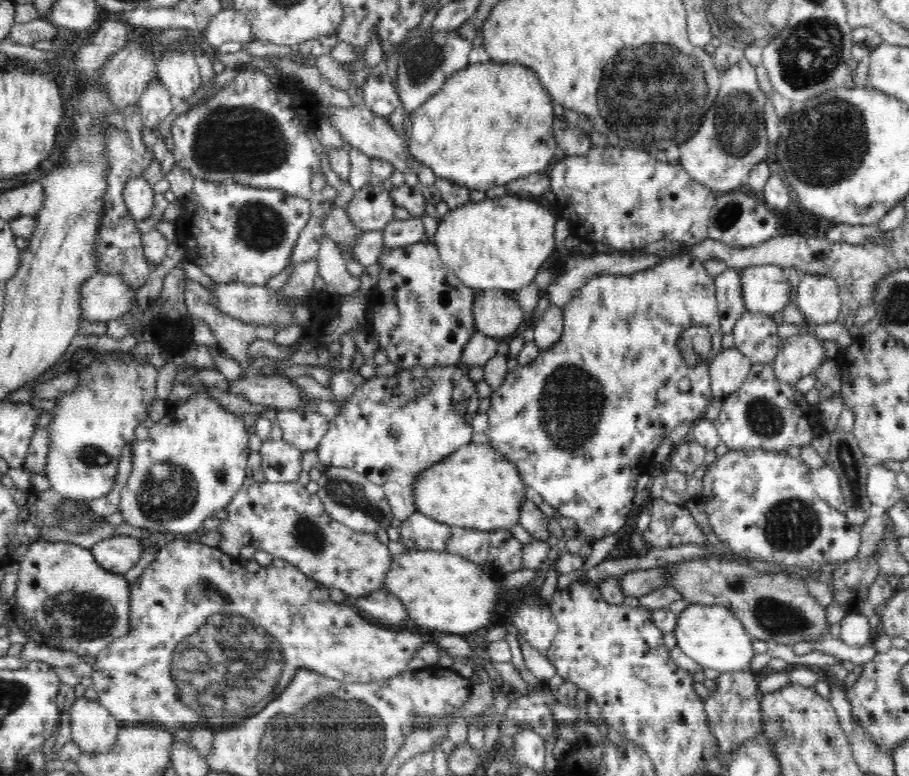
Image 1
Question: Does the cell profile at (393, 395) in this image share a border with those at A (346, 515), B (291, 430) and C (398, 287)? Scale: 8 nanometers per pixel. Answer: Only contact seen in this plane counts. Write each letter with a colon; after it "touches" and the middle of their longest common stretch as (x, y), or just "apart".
A: touches (368, 481)
B: touches (322, 435)
C: touches (429, 366)

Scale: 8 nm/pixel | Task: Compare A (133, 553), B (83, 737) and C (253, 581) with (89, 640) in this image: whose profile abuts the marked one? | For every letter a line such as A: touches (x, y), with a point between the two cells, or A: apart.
A: touches (103, 566)
B: apart
C: touches (128, 623)

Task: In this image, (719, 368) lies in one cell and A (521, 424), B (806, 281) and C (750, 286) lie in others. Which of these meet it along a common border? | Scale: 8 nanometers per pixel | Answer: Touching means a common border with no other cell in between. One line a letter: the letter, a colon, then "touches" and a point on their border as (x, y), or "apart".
A: touches (709, 374)
B: apart
C: apart

